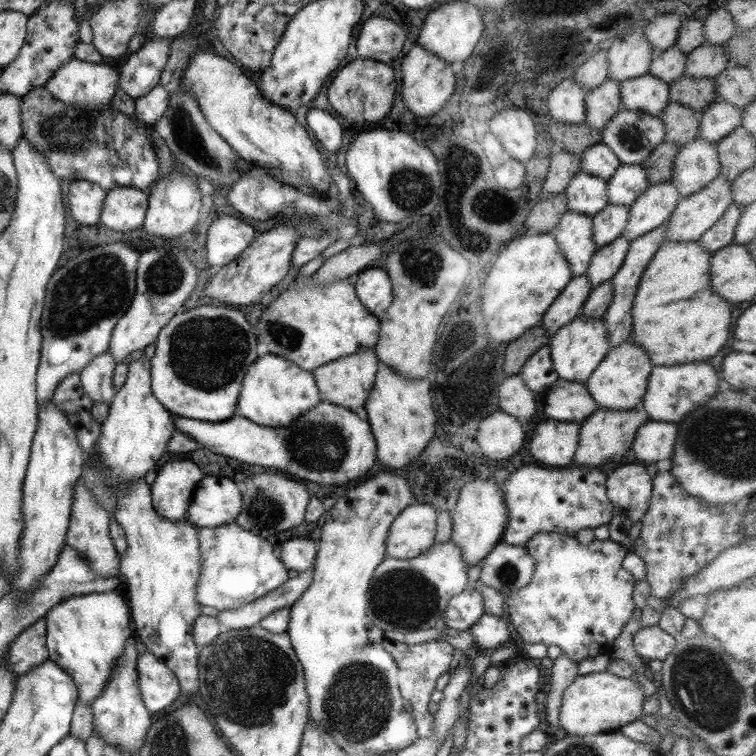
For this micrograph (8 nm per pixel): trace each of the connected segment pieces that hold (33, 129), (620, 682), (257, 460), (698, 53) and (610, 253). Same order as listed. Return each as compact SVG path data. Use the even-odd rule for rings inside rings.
M45 87L31 89L21 100L21 132L23 138L45 158L49 170L60 178L69 181L87 181L100 186L107 192L115 187L133 187L143 193L150 190L159 179L159 161L155 155L155 147L151 145L149 125L141 121L129 119L127 115L105 107L103 111L97 109L83 109L53 98Z
M606 671L577 676L562 693L562 702L558 711L559 734L585 735L613 732L629 722L639 721L645 701L642 690L630 679L618 678Z
M321 401L291 421L287 427L261 426L241 416L226 421L203 422L172 415L173 427L215 454L245 464L259 464L286 473L290 478L315 484L345 484L361 479L376 460L375 439L365 417L345 407Z
M705 41L686 54L683 75L691 78L714 77L730 67L728 57L724 44L711 44Z
M621 236L615 238L607 246L599 247L593 253L591 261L584 276L591 287L610 281L621 267L628 251L627 240Z

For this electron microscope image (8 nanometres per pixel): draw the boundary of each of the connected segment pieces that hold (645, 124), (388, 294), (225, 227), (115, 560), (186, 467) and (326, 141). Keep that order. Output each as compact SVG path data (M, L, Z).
M619 110L602 128L600 142L619 160L620 164L637 164L664 140L660 116L649 116L631 110Z
M369 267L358 274L354 291L367 312L377 318L393 300L392 286L387 274L376 267Z
M223 216L215 220L206 232L205 257L213 270L232 262L257 236L256 231L241 222L238 216Z
M79 480L73 491L71 517L69 517L69 526L65 532L65 544L77 550L79 555L87 559L89 569L95 575L103 575L103 577L113 575L113 573L120 575L119 556L111 543L111 537L109 537L109 522L111 522L109 513L105 509L101 509L101 505L94 500L89 487Z
M184 456L164 463L150 485L155 513L171 521L186 520L195 487L203 477L199 466Z
M309 110L307 112L307 126L313 136L319 140L325 150L337 152L341 146L341 127L337 120L325 110Z

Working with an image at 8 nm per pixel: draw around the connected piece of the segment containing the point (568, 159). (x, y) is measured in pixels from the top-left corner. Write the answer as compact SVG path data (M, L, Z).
M561 150L550 156L548 171L543 181L540 200L549 196L564 193L565 187L569 184L572 176L580 170L580 157L571 152Z

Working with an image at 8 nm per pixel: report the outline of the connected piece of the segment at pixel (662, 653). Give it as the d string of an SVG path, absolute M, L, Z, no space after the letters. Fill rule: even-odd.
M658 625L641 627L632 638L634 651L640 658L661 661L671 652L675 642L676 637L663 632Z

